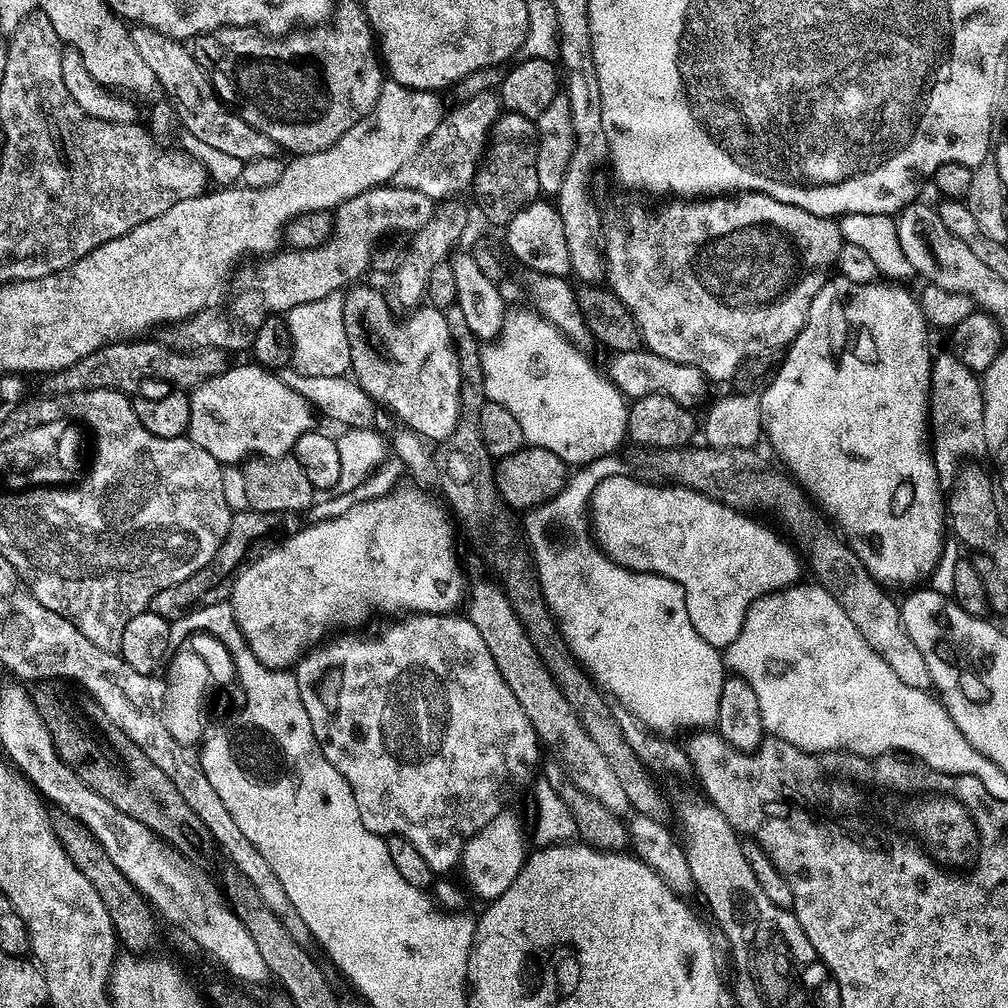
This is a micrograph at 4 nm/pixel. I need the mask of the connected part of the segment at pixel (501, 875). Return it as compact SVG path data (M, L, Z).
M511 810L499 812L482 830L478 830L464 845L464 853L460 856L459 871L464 871L464 880L472 887L476 896L481 896L484 902L498 899L518 878L526 859L524 852L526 844L526 824L519 820Z

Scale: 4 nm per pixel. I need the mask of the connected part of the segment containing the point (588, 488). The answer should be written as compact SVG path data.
M616 454L603 456L577 467L559 494L545 504L537 504L525 515L528 517L523 517L522 531L529 548L562 548L566 540L566 568L536 568L536 573L542 574L542 577L564 576L541 578L542 594L560 627L560 633L576 655L576 661L619 707L631 710L646 726L659 734L676 734L672 732L680 732L683 728L711 729L718 718L718 702L722 698L726 665L718 649L710 646L710 642L706 642L706 638L694 630L683 586L665 576L655 576L652 572L632 572L615 564L596 547L590 536L568 536L579 512L589 509L598 482L621 475L618 457Z

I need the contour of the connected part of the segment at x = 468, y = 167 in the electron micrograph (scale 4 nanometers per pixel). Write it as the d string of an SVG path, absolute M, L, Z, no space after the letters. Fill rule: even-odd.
M495 91L478 94L468 100L459 101L457 108L449 107L438 122L434 134L416 151L414 158L406 162L394 177L395 187L418 190L434 202L471 189L476 167L484 155L492 123L502 115L500 97Z

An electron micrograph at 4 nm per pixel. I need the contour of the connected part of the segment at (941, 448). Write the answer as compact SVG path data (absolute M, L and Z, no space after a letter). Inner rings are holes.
M950 352L933 359L929 392L930 443L938 468L952 466L958 458L978 458L987 453L984 392L979 377Z

